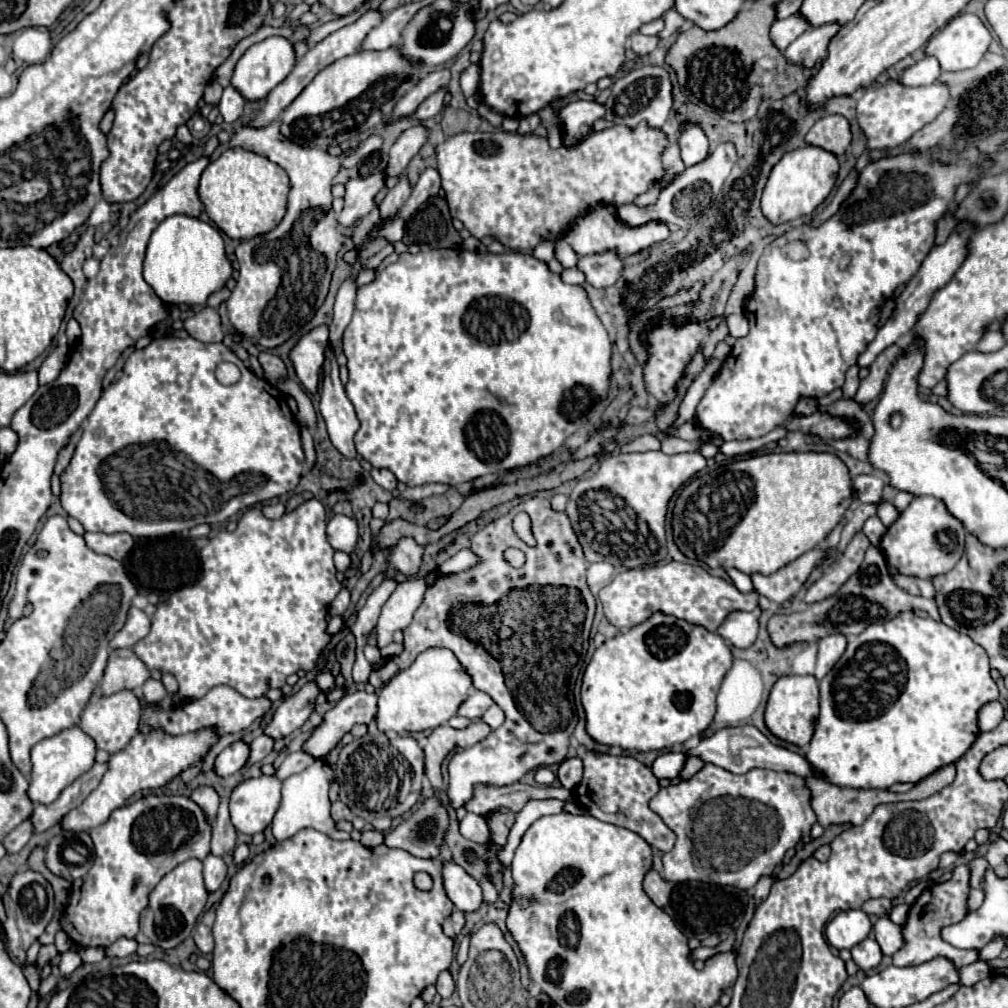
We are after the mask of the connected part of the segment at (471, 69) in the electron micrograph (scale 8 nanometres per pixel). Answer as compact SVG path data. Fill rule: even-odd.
M469 65L463 75L461 75L461 87L465 97L473 95L479 89L479 67L477 65Z

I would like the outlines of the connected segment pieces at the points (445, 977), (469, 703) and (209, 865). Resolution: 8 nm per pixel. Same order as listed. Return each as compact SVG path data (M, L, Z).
M447 969L439 975L435 987L437 987L437 993L439 993L441 997L449 997L449 995L455 991L455 981L453 981L453 977L451 977L451 973L449 973Z
M471 689L467 693L467 699L463 703L463 707L459 707L459 713L469 717L469 719L481 719L483 713L493 705L493 699L491 695L487 695L485 691L479 691L479 689Z
M207 855L203 859L203 879L205 879L205 887L209 893L217 891L221 887L221 883L227 877L227 867L223 863L221 857L215 855Z

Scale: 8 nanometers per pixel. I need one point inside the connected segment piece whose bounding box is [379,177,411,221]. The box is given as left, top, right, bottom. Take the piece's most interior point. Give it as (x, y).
(400, 193)

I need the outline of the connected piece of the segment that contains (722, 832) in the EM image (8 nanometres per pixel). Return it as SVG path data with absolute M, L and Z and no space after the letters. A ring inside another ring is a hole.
M707 763L691 779L661 787L649 803L649 807L677 835L675 847L663 855L661 875L673 883L705 881L715 885L751 889L763 875L771 875L777 863L783 861L785 851L795 847L799 839L811 831L811 825L817 821L817 817L809 805L809 799L809 791L807 787L803 787L803 777L767 769L751 769L745 775L735 775Z

